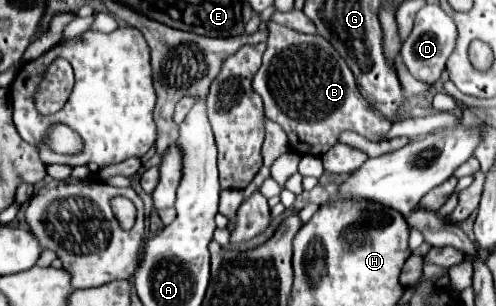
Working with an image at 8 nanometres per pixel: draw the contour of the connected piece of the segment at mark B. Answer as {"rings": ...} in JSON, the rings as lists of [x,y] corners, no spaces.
{"rings":[[[268,23],[268,47],[264,53],[264,61],[260,71],[254,75],[252,87],[262,97],[264,103],[264,115],[272,121],[276,121],[288,135],[288,145],[298,155],[324,155],[332,145],[338,143],[338,137],[342,131],[354,131],[370,141],[382,141],[384,135],[390,131],[392,121],[382,117],[378,109],[372,107],[370,101],[366,101],[358,85],[354,81],[352,71],[348,69],[346,61],[332,49],[332,45],[320,37],[320,35],[304,35],[294,29],[288,29],[284,25]]]}

